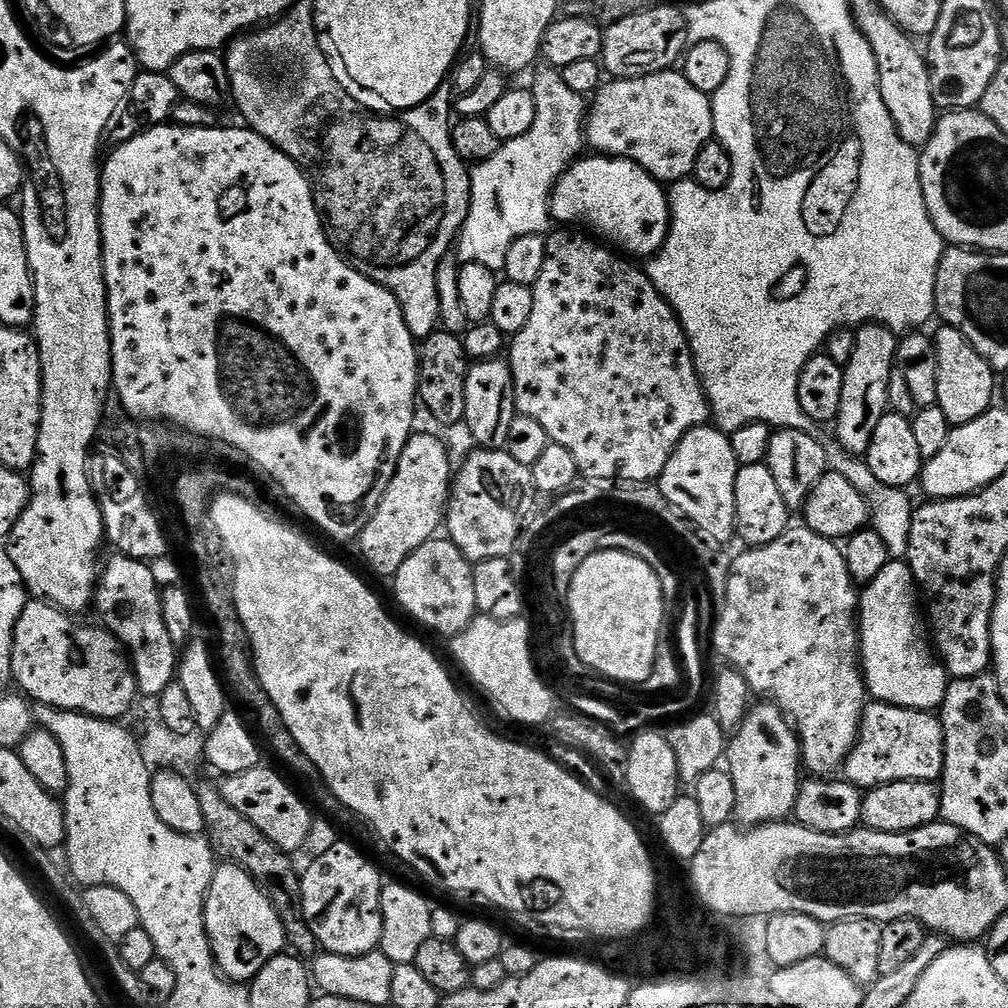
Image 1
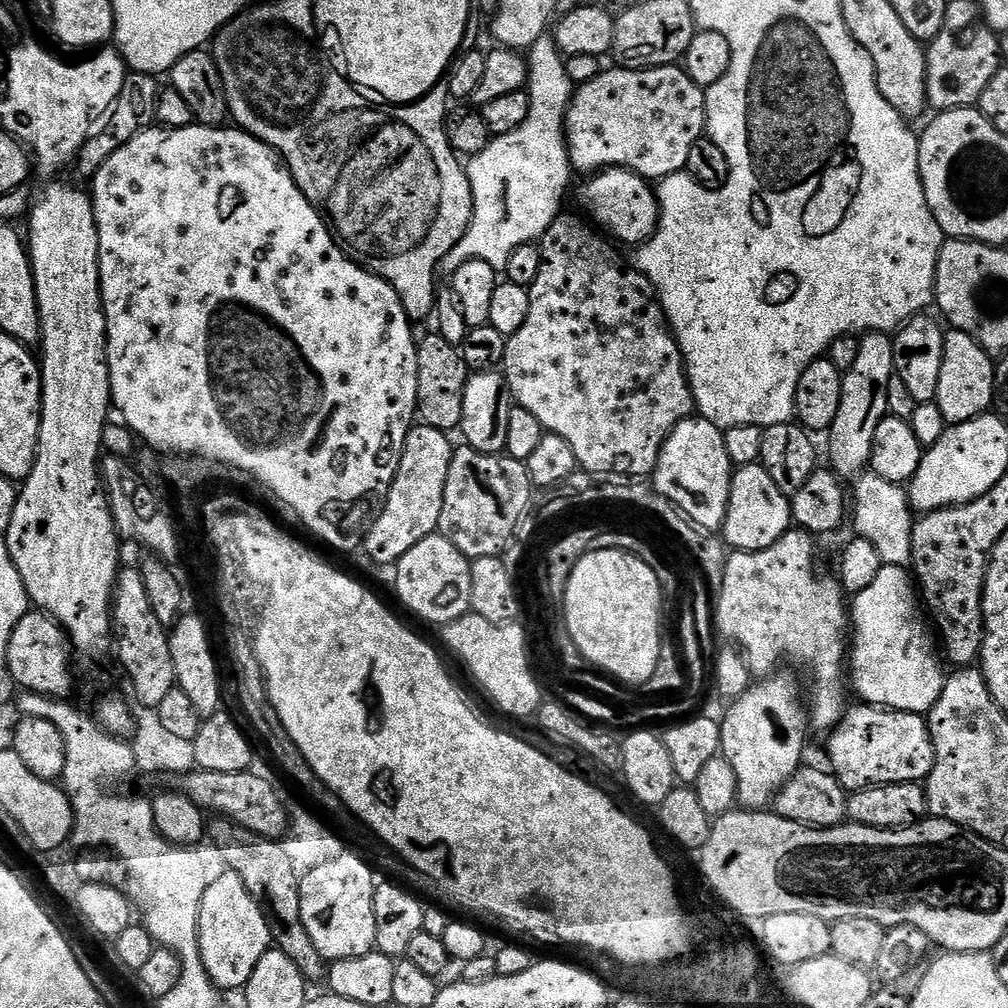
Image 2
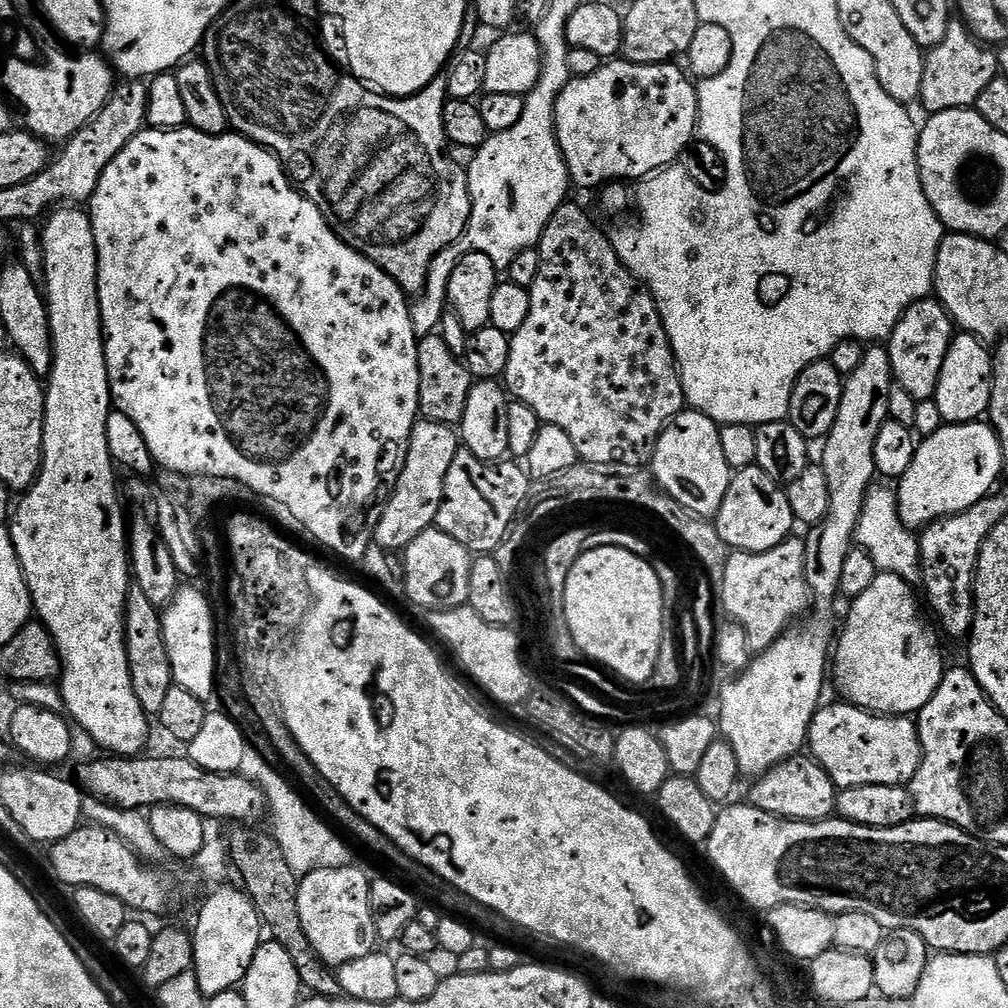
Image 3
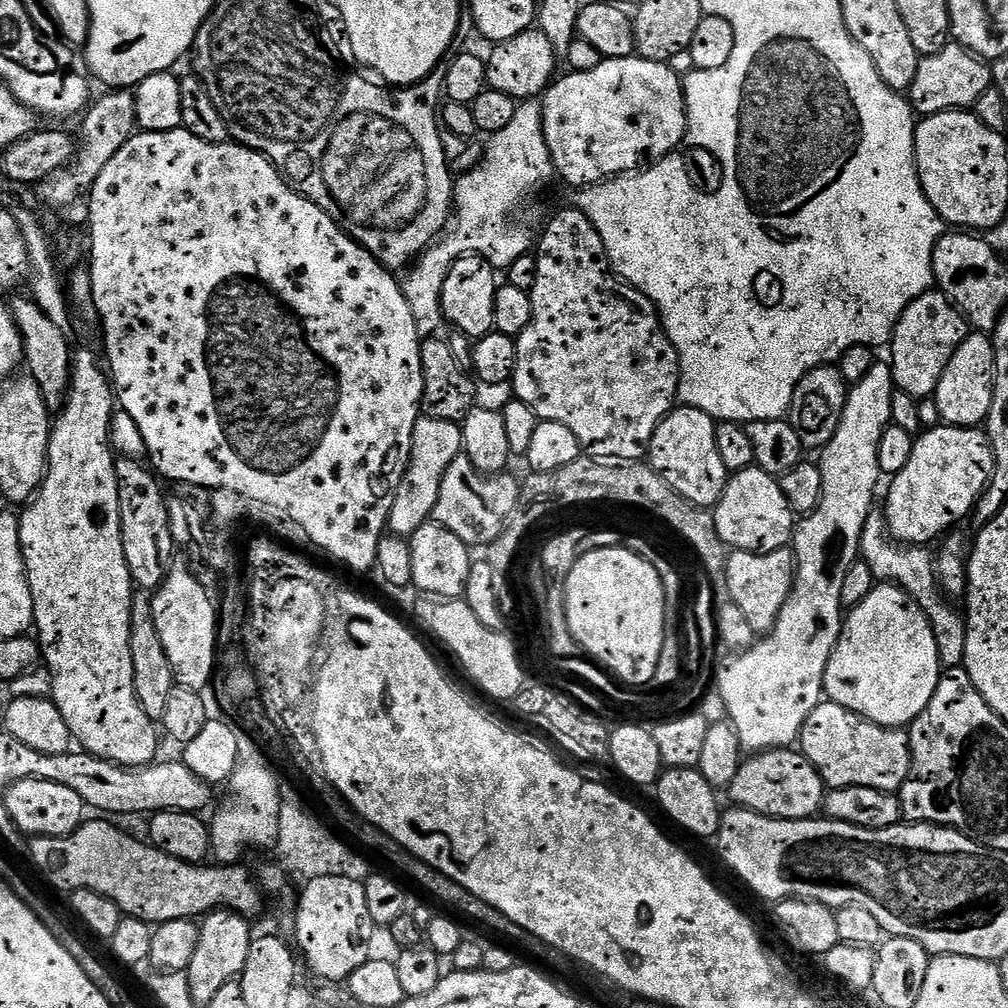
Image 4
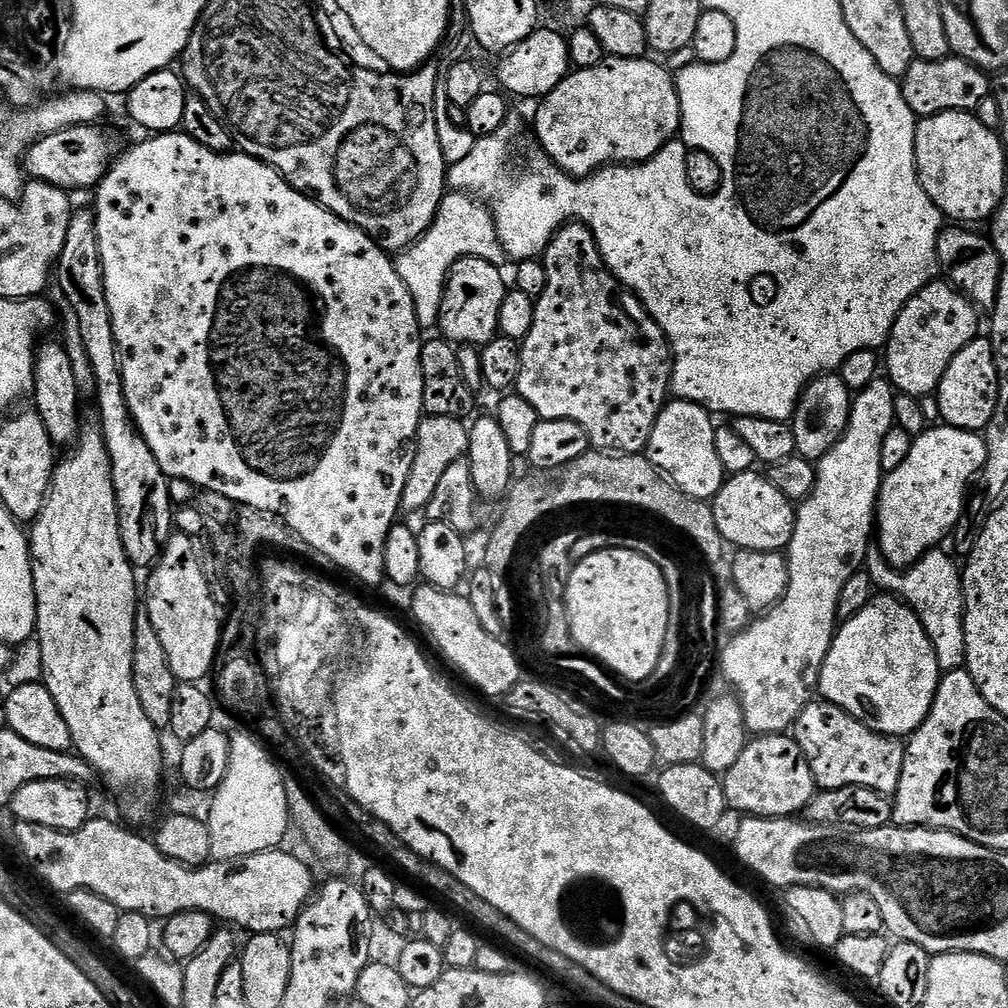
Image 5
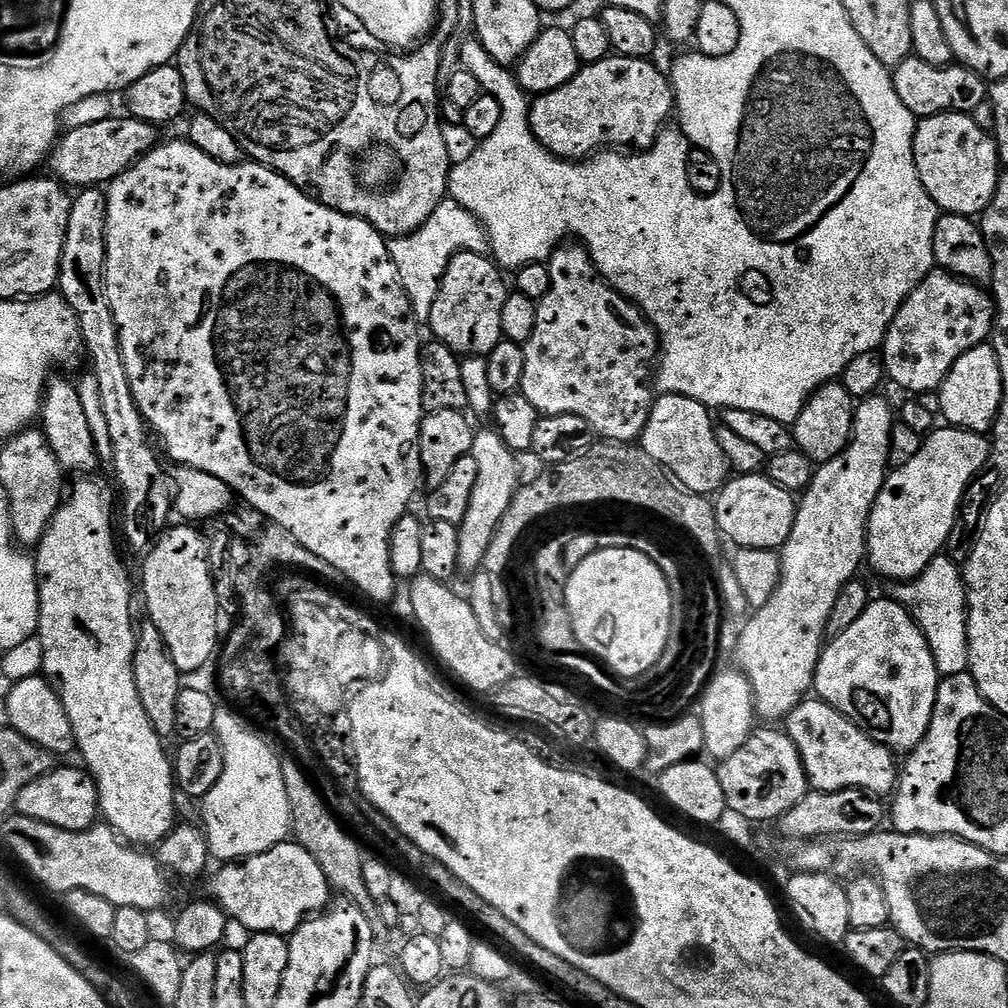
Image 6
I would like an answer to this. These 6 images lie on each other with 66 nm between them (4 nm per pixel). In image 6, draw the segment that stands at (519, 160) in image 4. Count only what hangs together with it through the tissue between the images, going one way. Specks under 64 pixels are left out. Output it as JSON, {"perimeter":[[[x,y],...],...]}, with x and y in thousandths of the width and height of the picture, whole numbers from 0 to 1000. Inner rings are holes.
{"perimeter":[[[442,196],[427,212],[427,216],[407,234],[398,234],[385,238],[385,251],[393,265],[395,276],[401,285],[401,291],[409,305],[409,313],[414,322],[425,321],[431,304],[431,296],[435,296],[435,288],[438,276],[442,272],[442,264],[452,255],[454,250],[483,251],[484,233],[470,212],[466,212],[454,200]]]}

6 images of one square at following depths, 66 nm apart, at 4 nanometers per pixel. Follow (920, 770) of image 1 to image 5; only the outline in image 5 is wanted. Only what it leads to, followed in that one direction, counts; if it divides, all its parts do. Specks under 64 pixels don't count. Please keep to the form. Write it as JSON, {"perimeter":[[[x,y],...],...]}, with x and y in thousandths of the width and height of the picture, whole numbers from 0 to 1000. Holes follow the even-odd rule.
{"perimeter":[[[816,692],[807,693],[792,708],[788,733],[810,773],[811,783],[826,786],[832,782],[862,782],[885,792],[895,772],[898,739],[888,730],[877,730],[863,724],[851,712],[839,708]]]}

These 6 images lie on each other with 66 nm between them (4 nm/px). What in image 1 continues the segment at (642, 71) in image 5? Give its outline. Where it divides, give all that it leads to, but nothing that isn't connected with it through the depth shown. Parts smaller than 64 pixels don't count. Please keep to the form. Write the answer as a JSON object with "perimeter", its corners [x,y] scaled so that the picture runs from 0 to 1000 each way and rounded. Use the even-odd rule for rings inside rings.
{"perimeter":[[[664,69],[633,77],[604,78],[586,96],[581,116],[581,143],[596,155],[616,155],[627,159],[660,185],[684,178],[696,145],[708,135],[708,117],[703,92],[685,85],[678,70]]]}

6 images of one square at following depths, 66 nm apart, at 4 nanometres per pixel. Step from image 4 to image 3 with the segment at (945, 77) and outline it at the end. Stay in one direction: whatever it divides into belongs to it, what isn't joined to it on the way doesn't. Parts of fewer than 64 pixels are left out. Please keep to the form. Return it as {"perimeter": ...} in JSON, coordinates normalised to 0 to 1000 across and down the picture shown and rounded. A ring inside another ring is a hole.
{"perimeter":[[[945,19],[941,23],[938,38],[935,38],[935,42],[931,42],[931,46],[924,48],[918,55],[912,102],[917,103],[918,112],[921,113],[947,107],[964,107],[970,93],[978,89],[988,74],[990,68],[987,51],[969,40],[955,19]]]}

